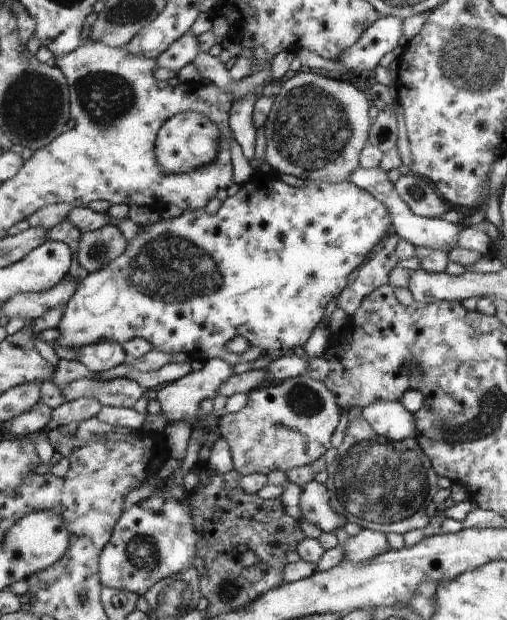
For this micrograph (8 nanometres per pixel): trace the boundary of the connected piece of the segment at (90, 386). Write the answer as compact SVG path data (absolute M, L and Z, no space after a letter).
M93 376L73 381L65 385L65 389L61 391L69 402L77 398L89 397L100 401L102 406L133 408L135 402L144 395L145 389L129 377L102 381Z

